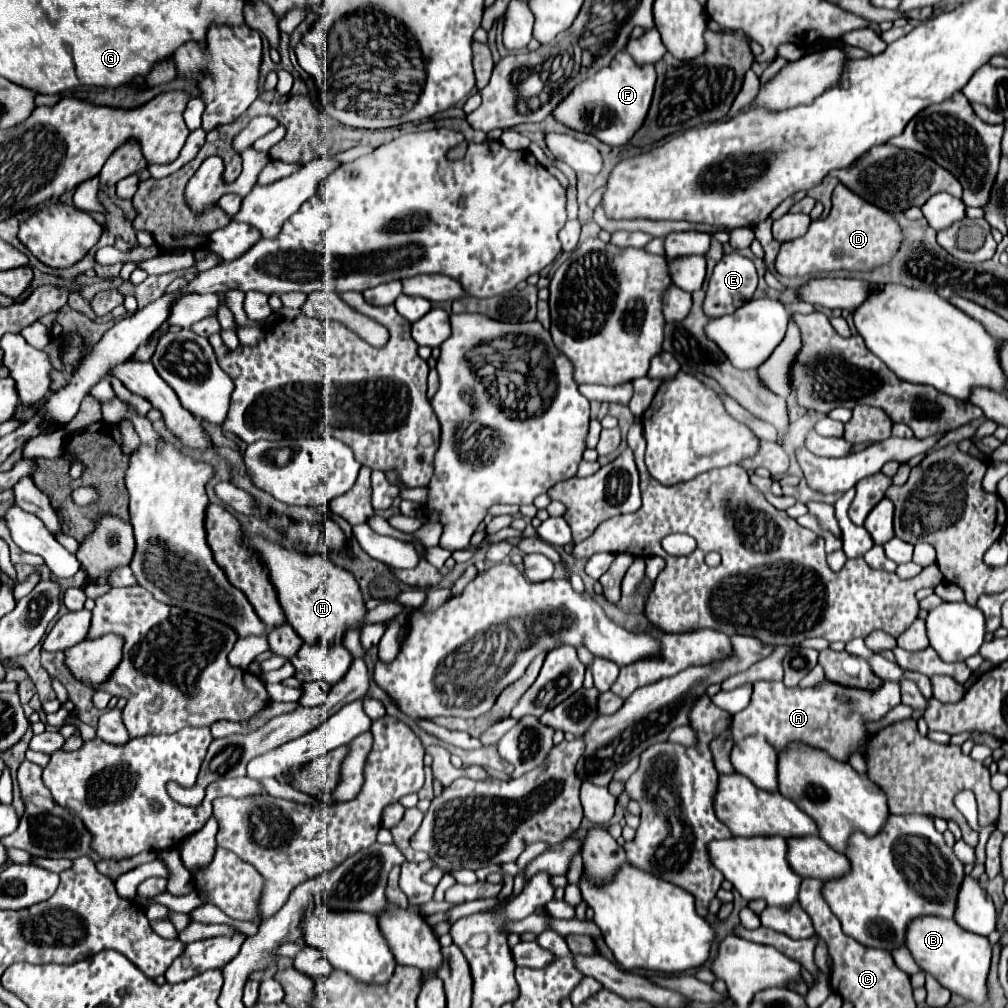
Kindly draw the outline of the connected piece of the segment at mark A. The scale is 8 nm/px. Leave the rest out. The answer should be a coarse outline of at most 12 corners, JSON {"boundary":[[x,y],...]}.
{"boundary":[[757,681],[733,739],[761,733],[777,751],[803,741],[847,761],[865,723],[899,703],[829,681],[789,689]]}

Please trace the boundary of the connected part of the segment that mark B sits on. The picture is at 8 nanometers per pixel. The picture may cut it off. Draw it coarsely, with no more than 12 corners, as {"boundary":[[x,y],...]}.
{"boundary":[[935,915],[909,923],[915,963],[967,1001],[989,1001],[991,943]]}

